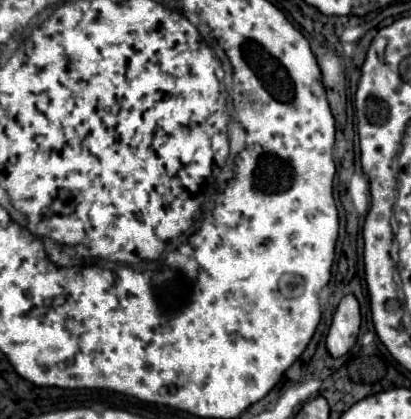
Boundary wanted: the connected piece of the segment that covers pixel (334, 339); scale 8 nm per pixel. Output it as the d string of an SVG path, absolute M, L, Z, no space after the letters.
M345 295L333 315L333 323L327 335L327 349L333 357L345 355L355 345L359 325L361 325L359 303L355 295Z

